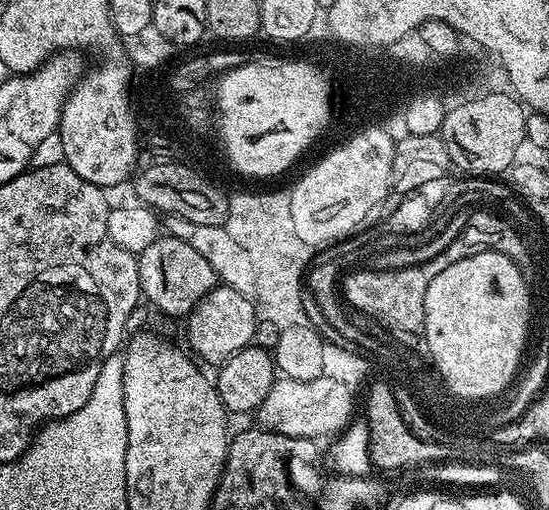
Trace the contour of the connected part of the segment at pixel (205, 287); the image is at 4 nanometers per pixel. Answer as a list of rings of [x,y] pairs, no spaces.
[[[160,236],[152,240],[142,254],[137,255],[137,260],[142,298],[150,301],[162,314],[189,315],[194,305],[208,296],[216,285],[212,265],[184,240]]]

